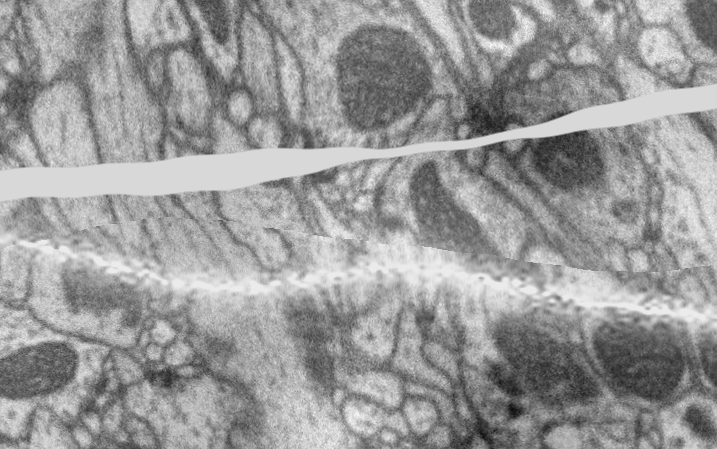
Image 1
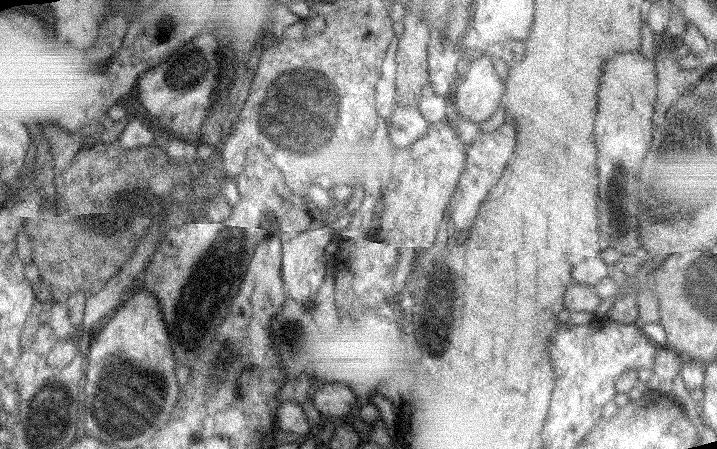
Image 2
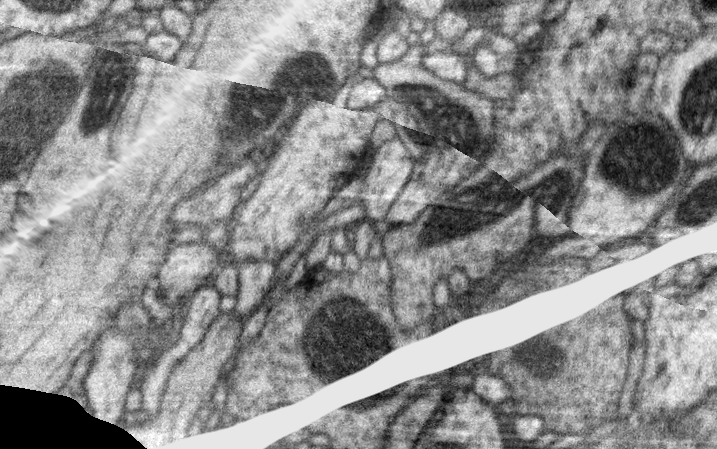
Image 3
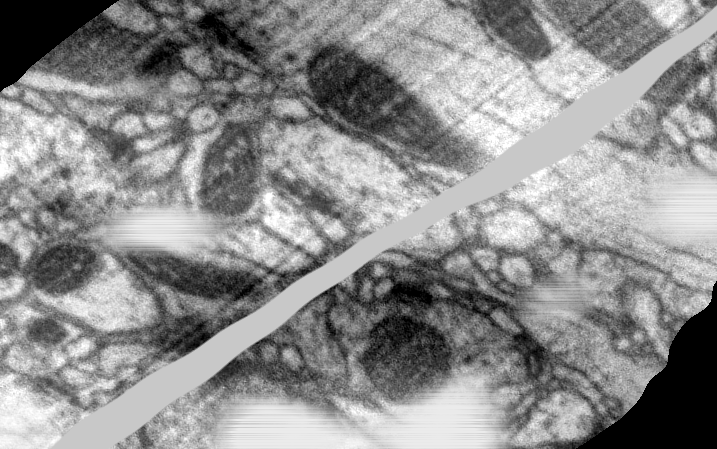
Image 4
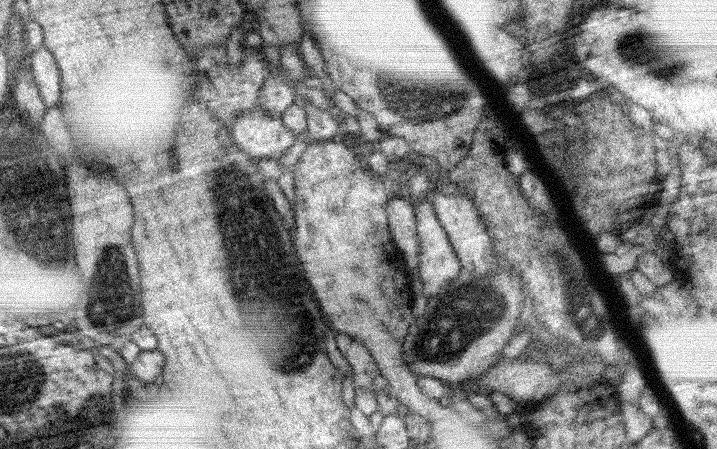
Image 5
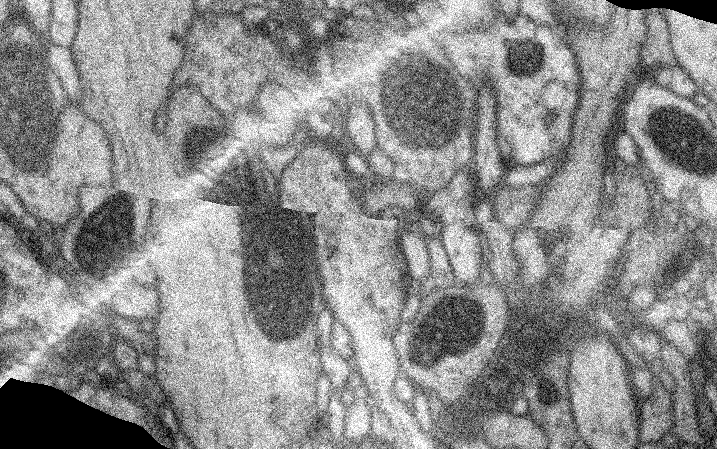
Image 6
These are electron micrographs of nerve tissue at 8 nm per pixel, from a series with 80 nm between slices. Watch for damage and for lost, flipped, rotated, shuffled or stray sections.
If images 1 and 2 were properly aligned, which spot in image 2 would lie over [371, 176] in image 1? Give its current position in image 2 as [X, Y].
[316, 189]

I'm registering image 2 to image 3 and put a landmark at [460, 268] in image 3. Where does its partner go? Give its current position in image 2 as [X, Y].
[189, 230]

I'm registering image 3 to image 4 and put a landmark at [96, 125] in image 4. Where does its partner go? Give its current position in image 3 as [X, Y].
[550, 18]

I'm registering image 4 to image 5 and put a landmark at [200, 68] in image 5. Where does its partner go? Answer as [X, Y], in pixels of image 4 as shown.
[588, 250]

